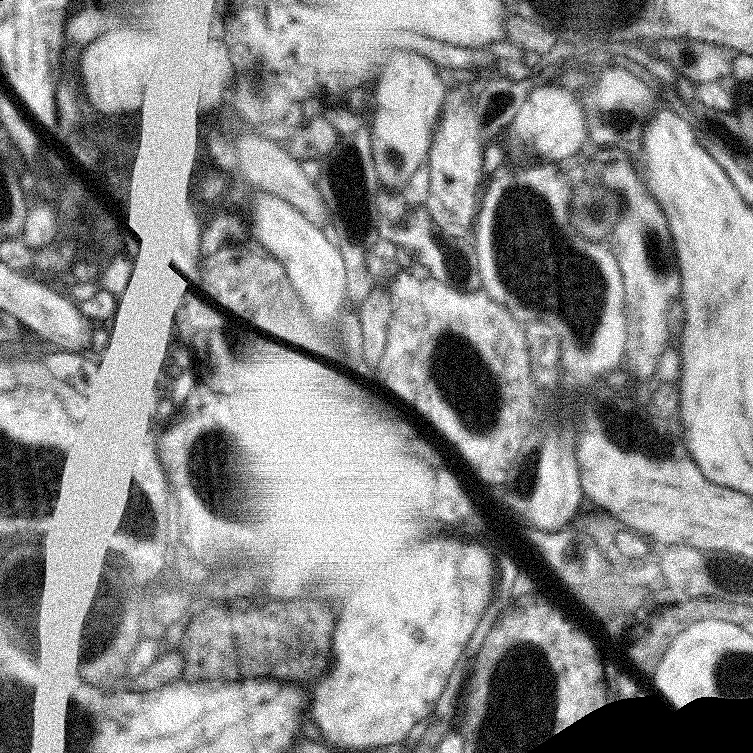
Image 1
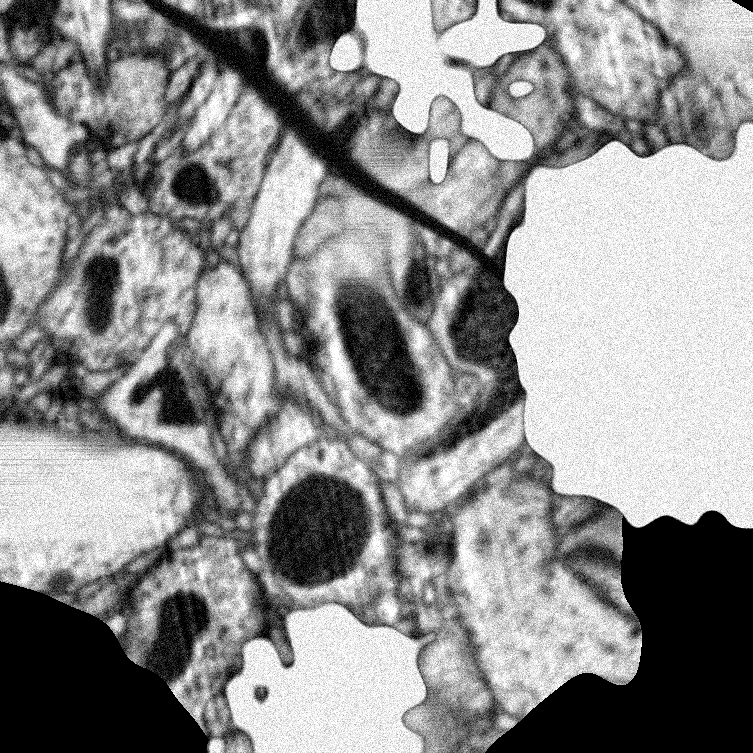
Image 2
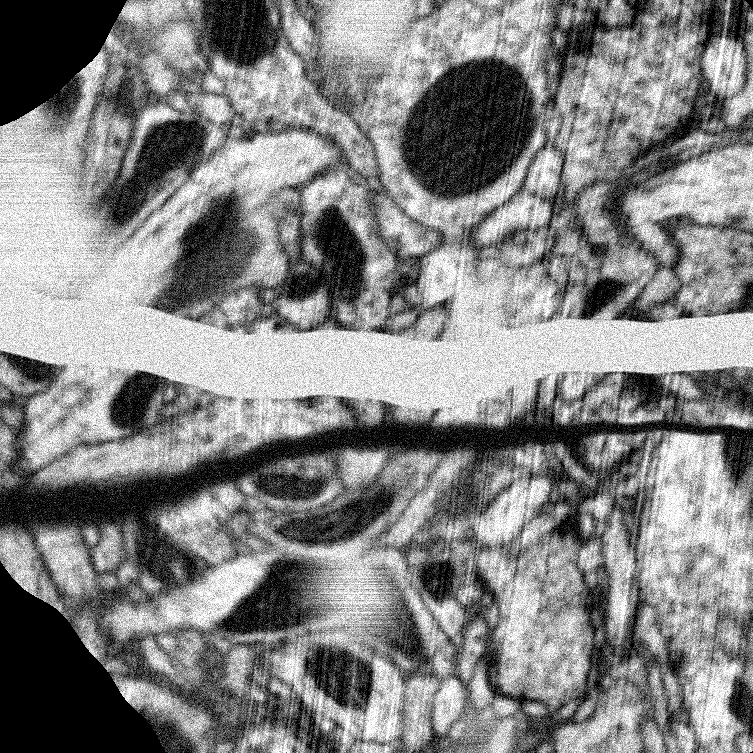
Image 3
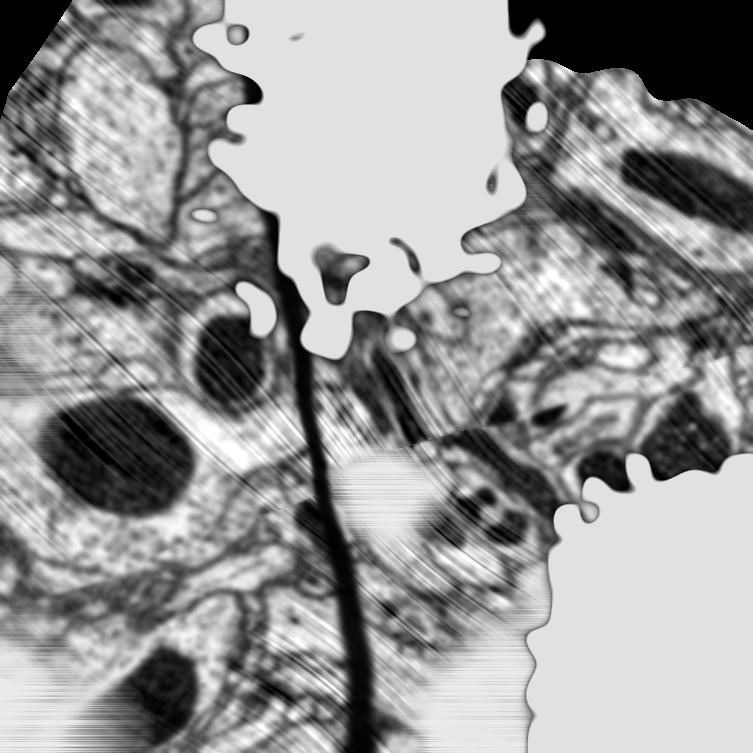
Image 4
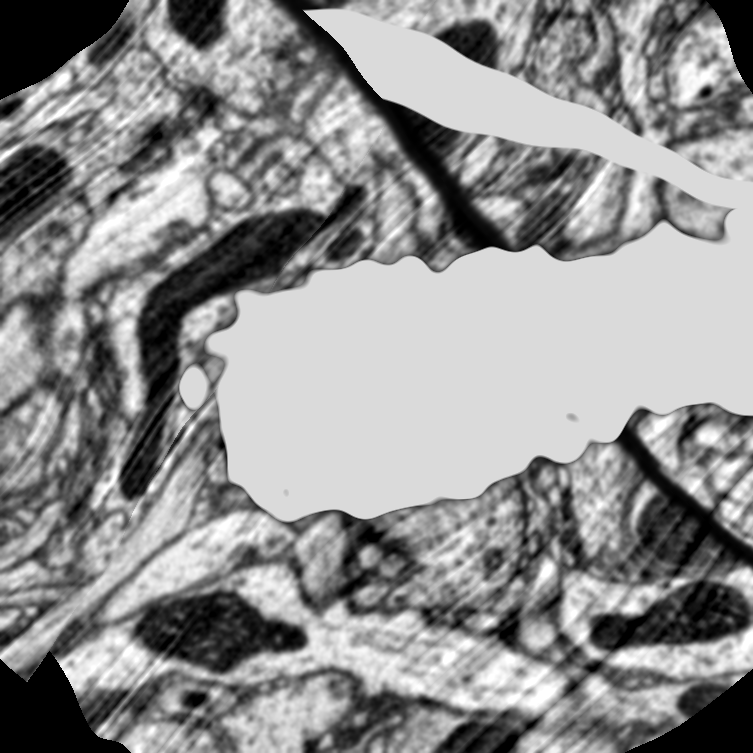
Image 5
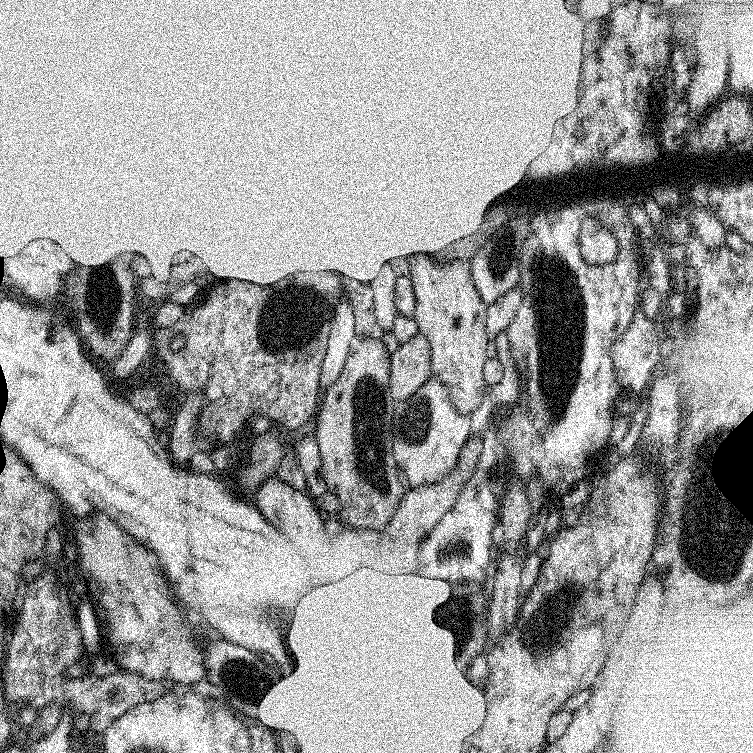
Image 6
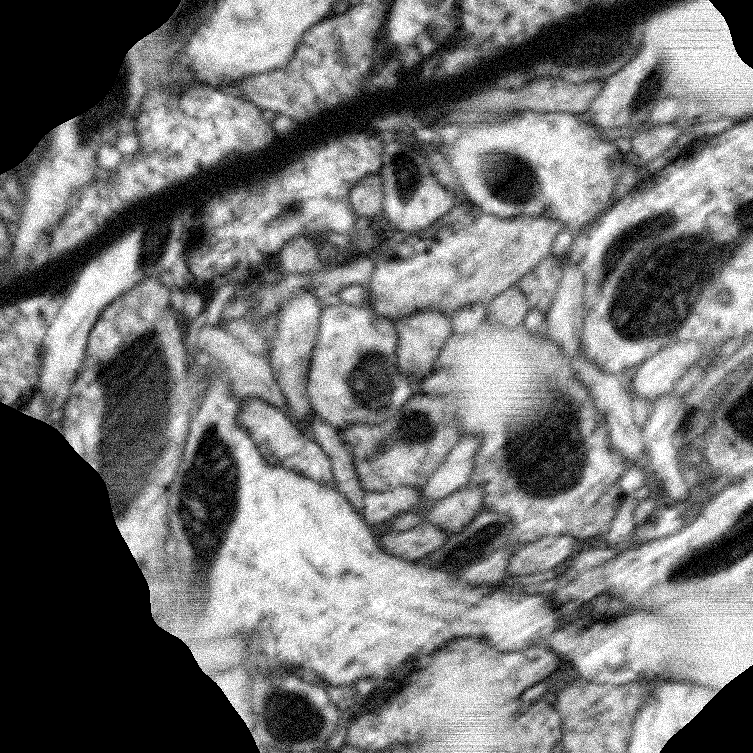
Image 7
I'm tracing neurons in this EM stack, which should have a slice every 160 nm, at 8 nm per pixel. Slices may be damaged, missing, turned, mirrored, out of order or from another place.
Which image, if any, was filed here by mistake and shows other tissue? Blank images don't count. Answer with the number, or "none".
none

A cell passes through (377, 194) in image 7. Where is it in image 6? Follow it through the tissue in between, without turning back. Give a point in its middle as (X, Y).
(499, 317)

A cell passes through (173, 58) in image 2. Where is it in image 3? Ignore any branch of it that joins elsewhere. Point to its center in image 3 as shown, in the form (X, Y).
(435, 581)

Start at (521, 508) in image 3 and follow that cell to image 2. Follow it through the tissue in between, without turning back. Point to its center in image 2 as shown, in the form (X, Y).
(210, 117)

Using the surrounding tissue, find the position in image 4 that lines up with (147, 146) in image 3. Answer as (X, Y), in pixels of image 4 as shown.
(321, 700)

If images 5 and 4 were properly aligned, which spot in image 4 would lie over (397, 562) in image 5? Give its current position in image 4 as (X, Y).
(554, 339)

